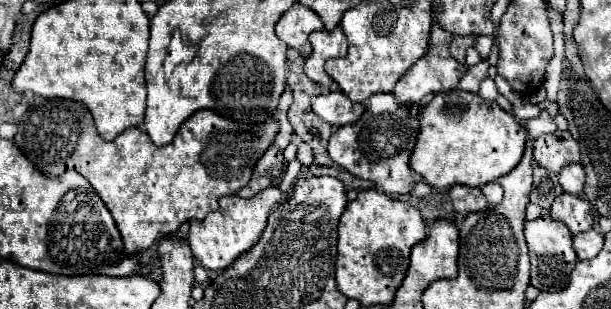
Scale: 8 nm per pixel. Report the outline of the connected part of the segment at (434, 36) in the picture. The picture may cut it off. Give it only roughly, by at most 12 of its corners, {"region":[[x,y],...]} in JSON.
{"region":[[436,20],[428,52],[400,78],[400,104],[458,86],[468,70]]}

